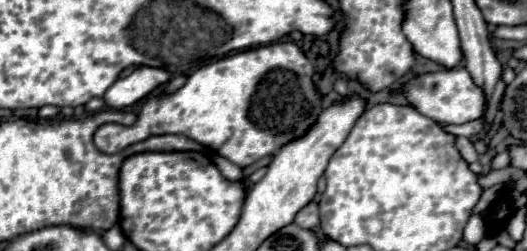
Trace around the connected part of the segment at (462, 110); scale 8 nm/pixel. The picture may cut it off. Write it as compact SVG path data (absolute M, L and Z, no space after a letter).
M465 68L459 70L439 70L433 74L421 74L415 76L405 88L403 94L411 102L411 106L421 112L423 116L435 120L435 122L449 122L449 124L465 124L473 122L473 118L481 118L481 114L487 112L485 94L477 90L477 84L473 82L471 74Z

